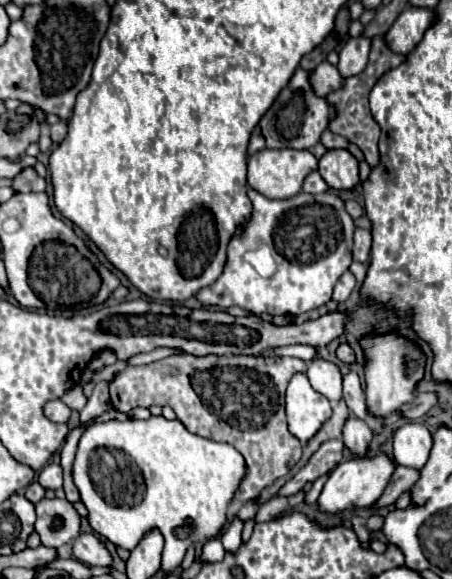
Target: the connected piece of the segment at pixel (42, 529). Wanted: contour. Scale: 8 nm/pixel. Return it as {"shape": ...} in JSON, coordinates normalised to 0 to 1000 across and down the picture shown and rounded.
{"shape":[[[91,862],[77,872],[77,883],[77,921],[91,927],[91,941],[126,948],[175,924],[179,893],[148,862]]]}

